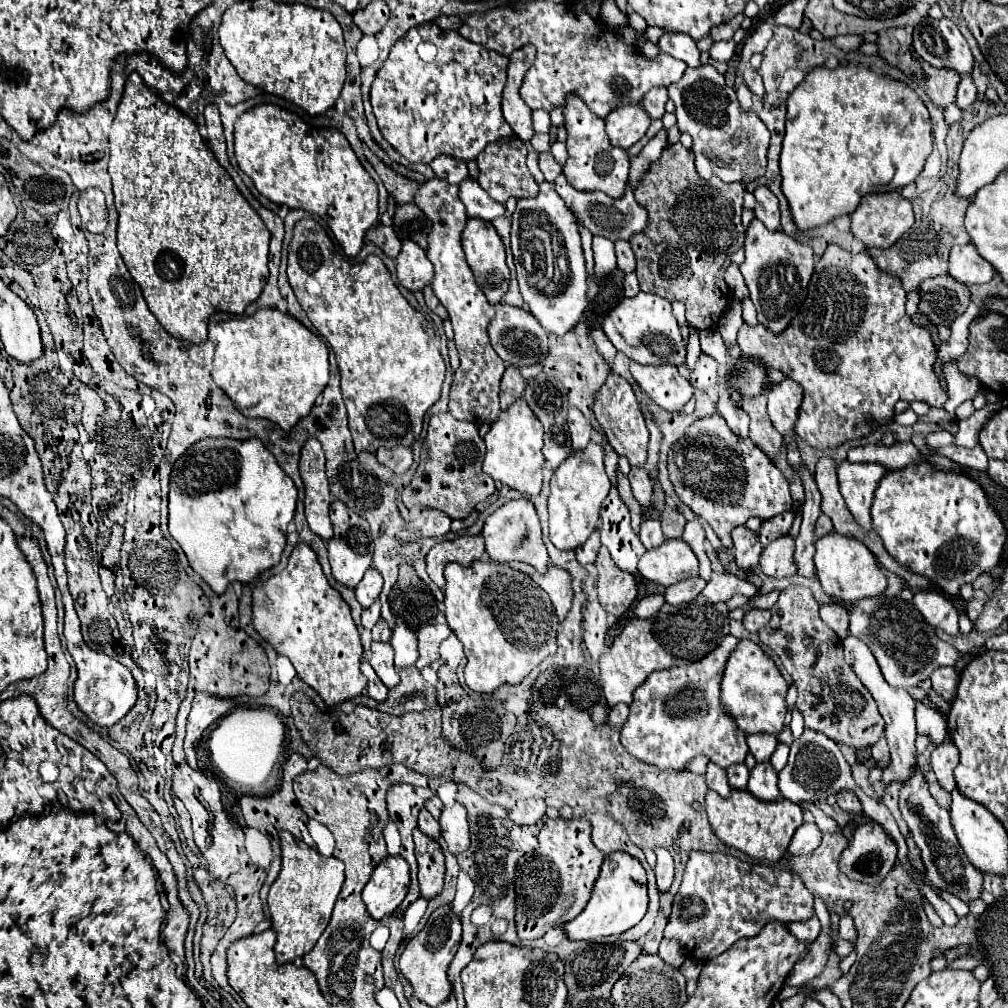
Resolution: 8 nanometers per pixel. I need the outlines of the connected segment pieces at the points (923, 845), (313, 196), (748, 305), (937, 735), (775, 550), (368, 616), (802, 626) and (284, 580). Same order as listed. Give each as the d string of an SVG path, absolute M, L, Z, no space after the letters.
M914 765L910 779L902 783L902 789L898 795L898 807L900 807L902 819L908 823L908 829L916 845L922 851L922 861L926 865L926 877L930 879L930 885L936 889L946 889L966 903L970 903L972 899L978 899L982 891L982 873L966 859L964 851L960 849L960 843L950 825L950 815L946 809L938 807L938 803L930 795L926 779L918 765Z
M258 105L238 117L234 151L240 171L254 181L266 199L316 213L328 223L346 257L360 253L366 231L378 223L378 189L340 131L314 131L290 111Z
M749 297L744 298L741 301L742 304L742 318L745 323L750 326L758 324L757 313L754 304Z
M918 703L918 707L916 707L916 723L918 723L918 733L928 735L934 745L944 743L944 739L948 734L946 717L942 717L936 709Z
M790 535L780 537L776 541L772 541L760 557L760 569L764 575L768 577L776 577L776 579L784 579L796 573L794 567L794 539Z
M376 599L376 601L372 603L372 607L368 607L368 609L362 611L362 625L364 625L366 629L372 629L378 619L380 619L380 601Z
M802 585L786 587L770 611L772 621L758 633L758 637L780 655L786 671L798 687L796 707L804 717L804 727L822 731L836 743L844 743L852 749L874 745L884 731L882 715L852 667L844 663L842 639L838 639L838 635L834 635L834 631L820 619L820 605L812 591Z
M298 543L288 559L288 567L280 571L278 575L272 575L266 583L254 587L254 617L252 623L256 631L280 653L286 655L298 677L308 683L312 689L318 691L318 695L324 699L326 705L338 705L348 699L354 699L360 695L368 683L368 679L360 671L360 657L362 657L362 643L360 633L354 625L354 619L350 615L348 603L342 599L342 595L328 583L312 547L306 543Z

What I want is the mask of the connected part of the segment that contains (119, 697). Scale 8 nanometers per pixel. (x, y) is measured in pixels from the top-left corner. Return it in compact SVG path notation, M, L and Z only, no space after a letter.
M62 561L54 563L54 577L56 577L58 587L62 591L62 601L64 601L64 609L66 609L64 637L66 637L66 643L68 643L68 651L70 651L70 655L72 655L76 667L78 667L78 679L76 679L76 685L74 685L74 701L80 707L80 711L84 711L90 717L90 721L94 721L96 725L102 725L102 727L110 727L116 721L120 721L130 711L130 707L136 703L134 677L130 675L130 671L122 663L114 661L112 657L108 657L104 653L92 651L84 643L82 631L80 631L80 619L74 611L74 601L72 601L72 595L68 591L68 583L66 583L66 567L64 567Z

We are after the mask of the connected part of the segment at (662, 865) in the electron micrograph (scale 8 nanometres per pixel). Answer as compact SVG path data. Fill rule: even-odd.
M656 849L654 851L656 857L658 857L658 863L656 863L656 885L658 885L658 891L660 893L666 893L674 881L674 861L672 861L672 855L666 851L666 849Z

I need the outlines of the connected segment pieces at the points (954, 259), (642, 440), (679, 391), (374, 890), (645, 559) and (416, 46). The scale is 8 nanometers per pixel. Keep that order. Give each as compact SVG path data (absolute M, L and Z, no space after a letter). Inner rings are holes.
M968 243L952 247L948 259L948 273L964 285L974 285L974 283L988 283L994 275L994 267L978 255L972 243Z
M618 373L610 375L610 379L604 383L600 393L596 395L594 403L594 415L600 423L600 427L606 431L606 437L610 439L610 445L618 455L624 455L632 467L644 467L648 457L648 427L644 421L644 415L640 411L640 405L636 401L632 385L620 377Z
M632 361L630 373L636 383L648 393L648 397L668 413L682 411L694 393L690 381L682 377L674 365L650 367Z
M386 857L372 873L368 885L362 891L362 901L374 919L390 917L410 887L410 867L406 859Z
M666 539L662 545L646 551L638 561L638 571L662 587L698 577L698 559L692 547L682 539Z
M422 23L408 31L390 51L372 83L372 109L382 137L410 163L432 163L438 155L472 161L488 143L512 143L518 137L502 115L502 91L508 57L468 43L458 31Z

